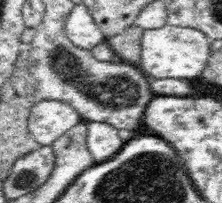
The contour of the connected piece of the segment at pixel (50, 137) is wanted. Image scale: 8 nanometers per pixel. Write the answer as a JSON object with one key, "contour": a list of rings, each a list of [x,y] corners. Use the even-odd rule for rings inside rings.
{"contour":[[[36,100],[29,116],[29,130],[41,145],[53,145],[65,132],[83,120],[69,104],[56,100]]]}

